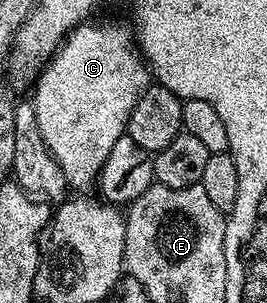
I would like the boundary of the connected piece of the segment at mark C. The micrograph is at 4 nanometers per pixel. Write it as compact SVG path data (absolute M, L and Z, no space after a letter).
M94 20L66 34L65 41L39 72L32 94L36 127L40 127L48 151L60 163L60 171L64 171L74 191L90 191L97 186L104 159L116 147L116 139L126 136L132 107L152 83L133 28L118 21Z

